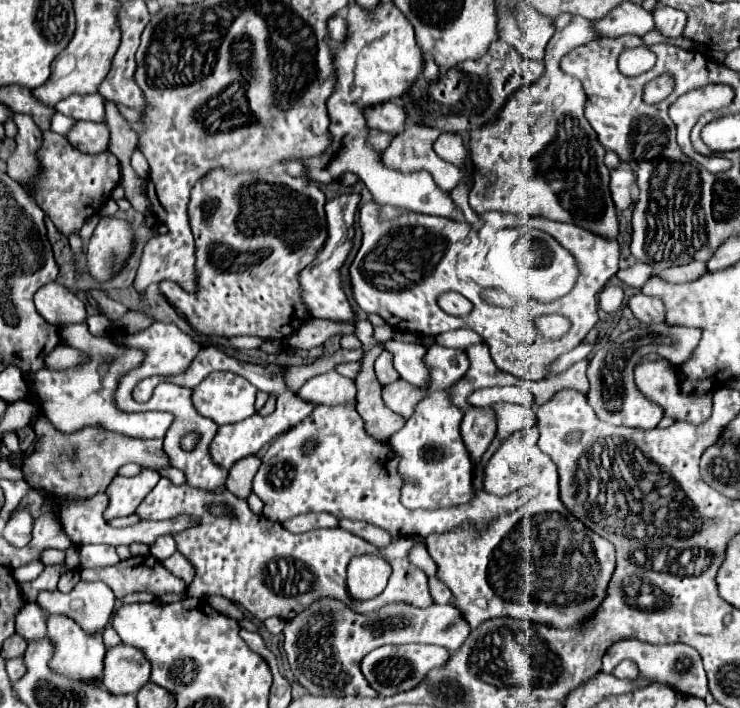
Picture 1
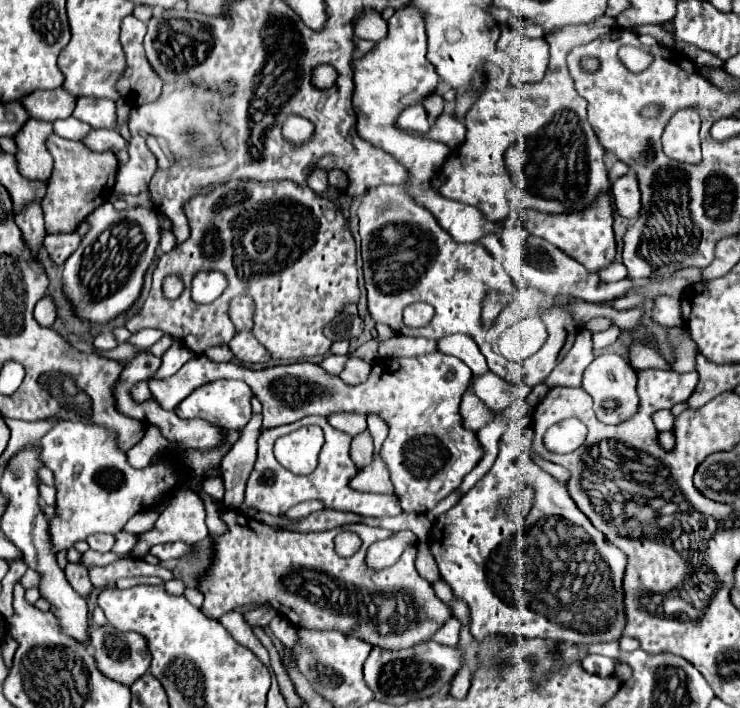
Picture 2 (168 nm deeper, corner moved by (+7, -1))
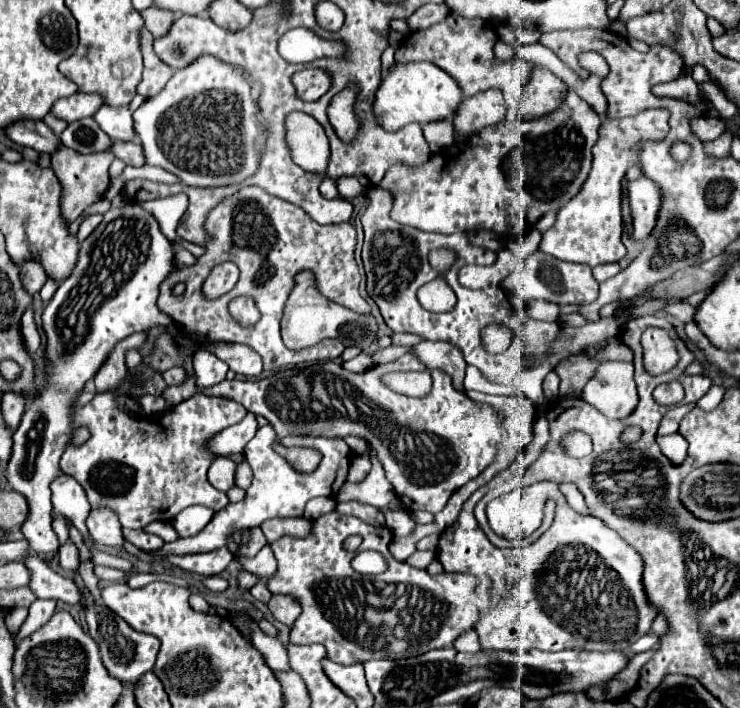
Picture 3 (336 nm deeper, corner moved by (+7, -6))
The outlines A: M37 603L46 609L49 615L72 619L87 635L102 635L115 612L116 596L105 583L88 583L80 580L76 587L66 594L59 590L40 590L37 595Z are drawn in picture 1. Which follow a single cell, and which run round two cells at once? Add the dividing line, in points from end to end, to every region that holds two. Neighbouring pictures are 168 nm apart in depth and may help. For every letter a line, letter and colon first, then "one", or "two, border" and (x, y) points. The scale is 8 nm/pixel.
A: one

